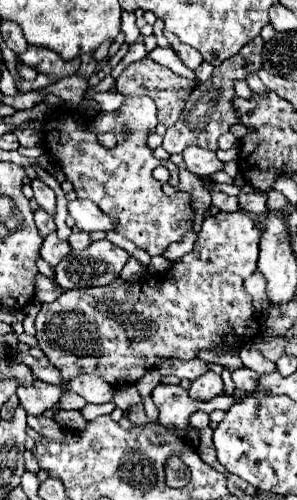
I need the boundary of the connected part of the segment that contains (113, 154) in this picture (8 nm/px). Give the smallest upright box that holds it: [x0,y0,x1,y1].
[43,96,193,256]

